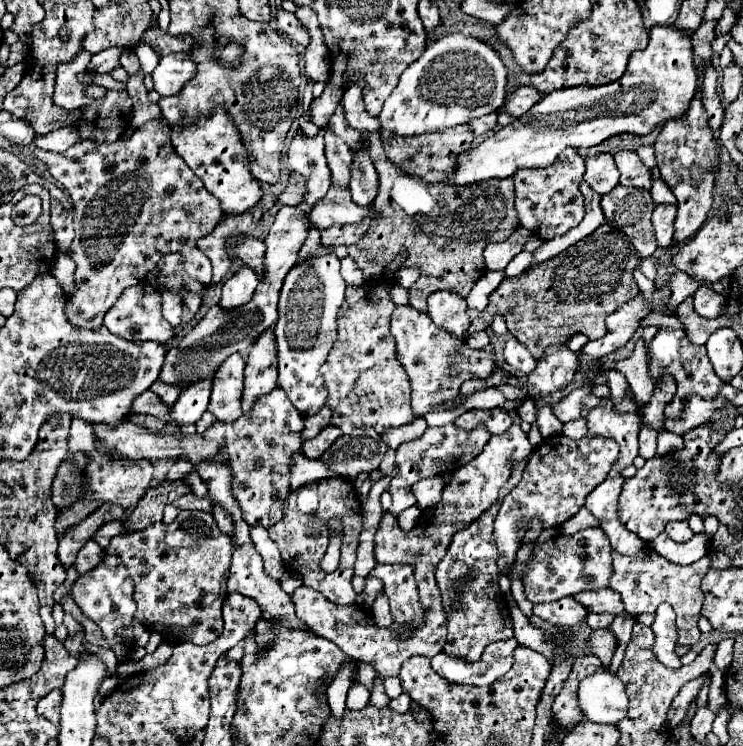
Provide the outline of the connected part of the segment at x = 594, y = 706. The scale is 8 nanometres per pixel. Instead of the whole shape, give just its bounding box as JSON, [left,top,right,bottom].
[579,671,627,725]

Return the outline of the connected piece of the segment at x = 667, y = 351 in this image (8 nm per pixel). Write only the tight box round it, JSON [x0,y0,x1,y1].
[649,328,723,419]

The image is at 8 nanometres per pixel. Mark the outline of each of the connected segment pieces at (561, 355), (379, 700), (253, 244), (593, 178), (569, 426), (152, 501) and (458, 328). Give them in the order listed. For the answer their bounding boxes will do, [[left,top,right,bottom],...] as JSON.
[[527,343,579,395],[370,677,390,709],[237,237,265,279],[585,153,619,195],[563,419,587,439],[125,481,189,531],[429,291,469,337]]

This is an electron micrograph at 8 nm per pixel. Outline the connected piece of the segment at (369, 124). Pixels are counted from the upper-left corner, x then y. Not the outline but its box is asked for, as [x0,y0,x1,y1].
[343,83,379,133]

